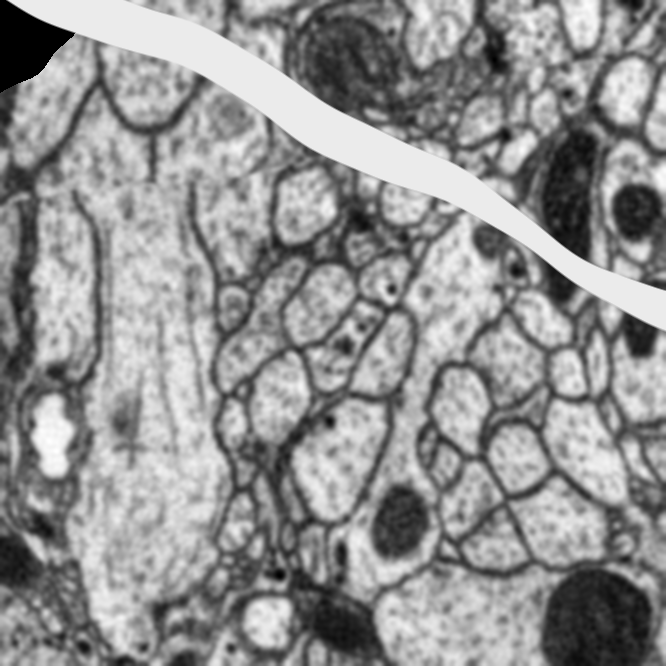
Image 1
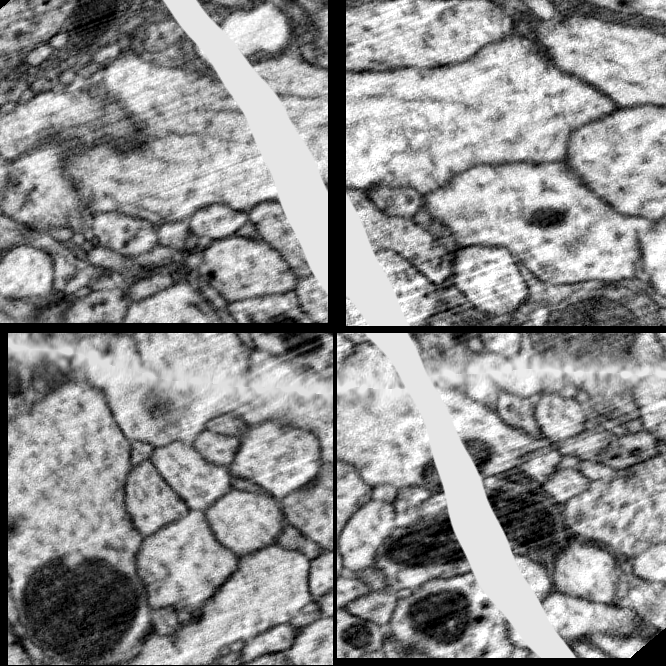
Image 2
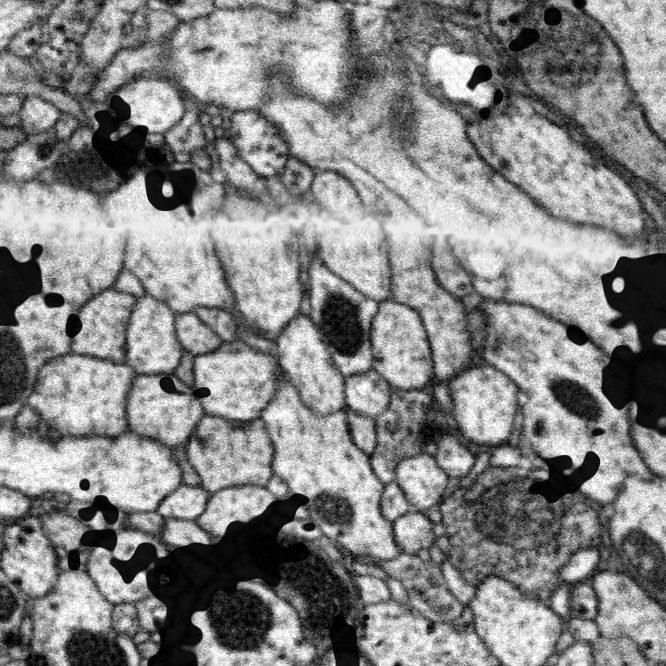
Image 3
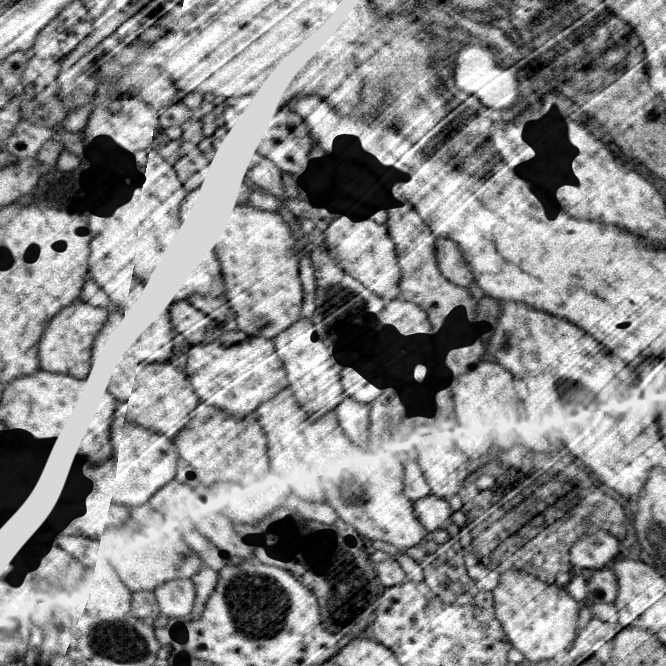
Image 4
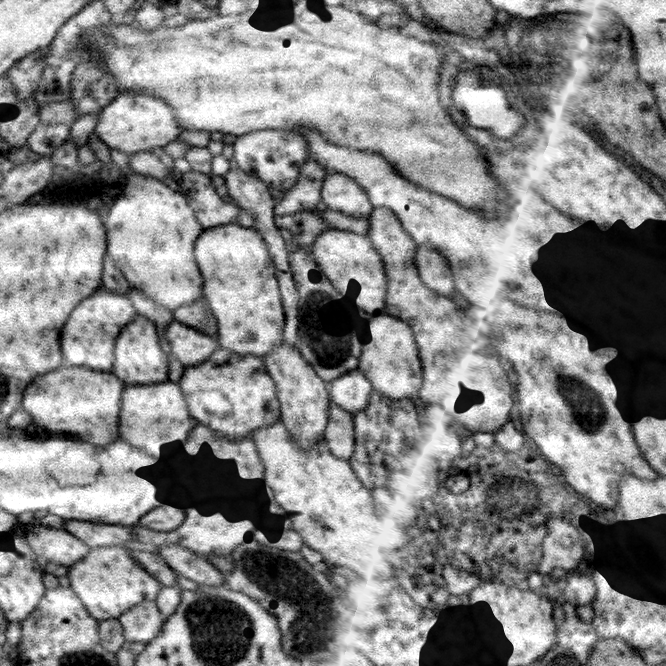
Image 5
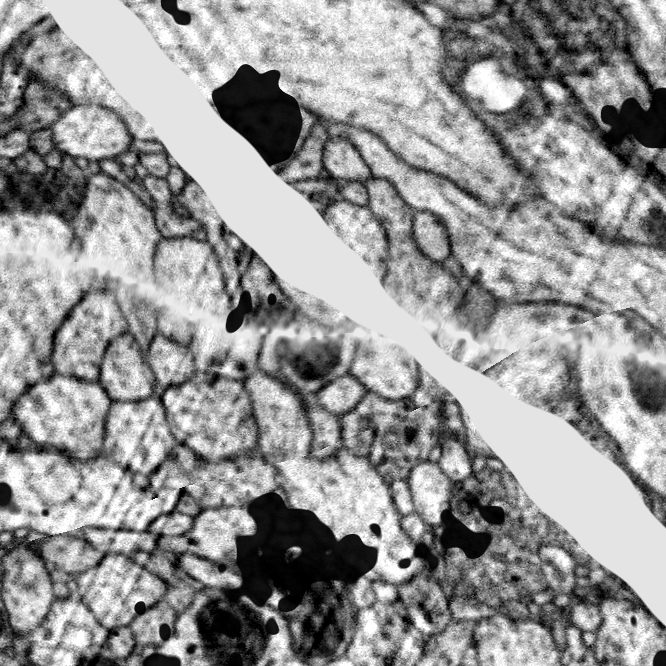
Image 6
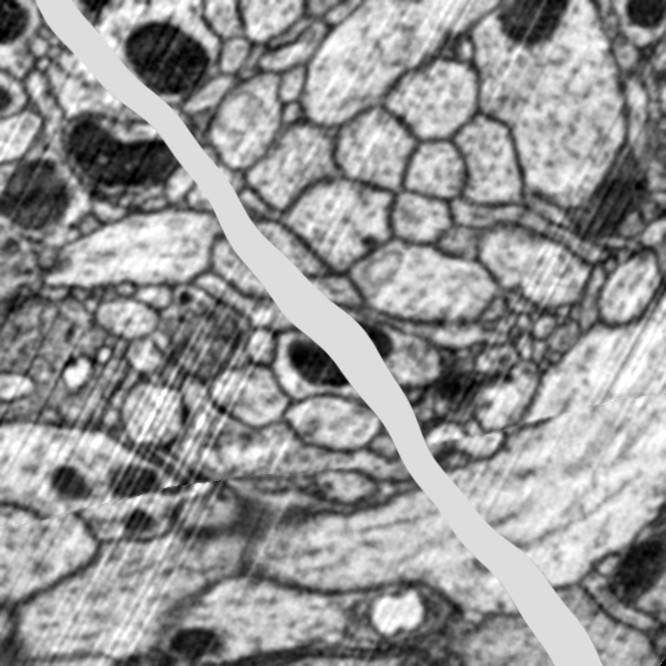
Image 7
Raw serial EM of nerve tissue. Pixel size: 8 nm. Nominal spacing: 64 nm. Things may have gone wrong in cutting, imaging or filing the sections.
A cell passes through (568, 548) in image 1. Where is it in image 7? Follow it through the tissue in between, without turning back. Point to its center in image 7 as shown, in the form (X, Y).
(435, 102)

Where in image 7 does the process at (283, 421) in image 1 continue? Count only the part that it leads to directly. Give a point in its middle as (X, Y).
(336, 424)

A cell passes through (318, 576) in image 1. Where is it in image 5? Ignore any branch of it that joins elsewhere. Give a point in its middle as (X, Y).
(213, 211)

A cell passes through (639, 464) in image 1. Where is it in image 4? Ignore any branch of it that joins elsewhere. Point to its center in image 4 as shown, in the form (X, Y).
(89, 552)

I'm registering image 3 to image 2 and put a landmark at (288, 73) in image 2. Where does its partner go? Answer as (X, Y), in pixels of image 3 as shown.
(448, 124)

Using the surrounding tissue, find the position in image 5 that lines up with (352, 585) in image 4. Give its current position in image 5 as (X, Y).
(318, 610)

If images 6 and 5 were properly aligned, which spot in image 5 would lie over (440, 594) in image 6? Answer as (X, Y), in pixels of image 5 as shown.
(437, 566)

